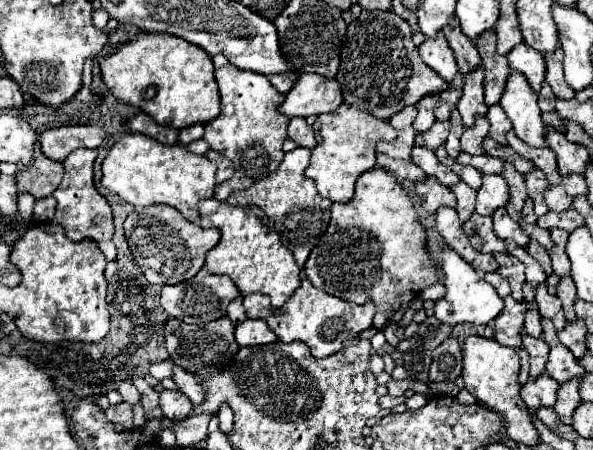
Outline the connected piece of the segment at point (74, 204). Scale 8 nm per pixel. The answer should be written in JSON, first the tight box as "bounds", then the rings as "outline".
{"bounds":[52,148,114,242],"outline":[[[78,148],[70,152],[70,156],[64,160],[62,184],[54,192],[54,198],[58,200],[58,204],[56,204],[56,216],[52,222],[62,224],[62,228],[66,230],[66,236],[74,242],[84,238],[90,238],[94,242],[108,242],[112,240],[112,234],[114,234],[110,204],[94,186],[94,174],[92,174],[94,160],[96,160],[96,150]]]}

